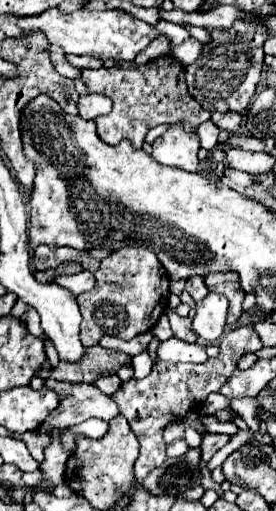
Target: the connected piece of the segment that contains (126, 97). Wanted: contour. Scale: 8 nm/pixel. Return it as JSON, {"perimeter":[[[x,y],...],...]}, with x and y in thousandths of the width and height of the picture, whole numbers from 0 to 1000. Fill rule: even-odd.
{"perimeter":[[[576,112],[533,127],[482,127],[467,135],[366,131],[366,135],[293,135],[293,155],[322,182],[370,182],[409,198],[409,217],[380,229],[351,229],[351,260],[395,280],[424,284],[438,272],[467,272],[482,288],[511,288],[533,256],[583,241],[656,241],[670,256],[699,260],[736,237],[764,233],[670,170],[670,135],[634,112]]]}

